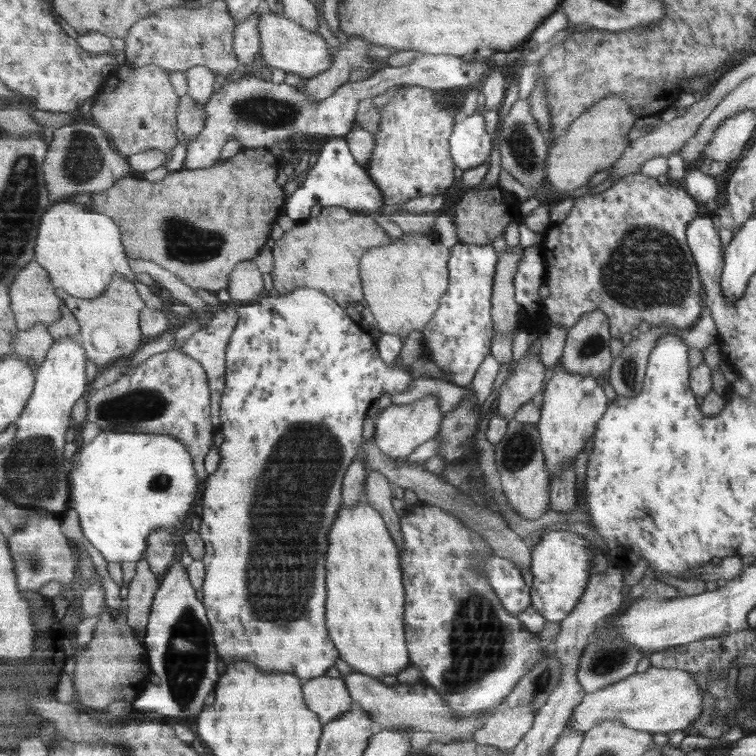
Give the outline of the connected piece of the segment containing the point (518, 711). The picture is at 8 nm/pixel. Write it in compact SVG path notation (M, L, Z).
M502 702L481 727L473 730L472 741L508 753L532 729L534 713L530 706L509 708Z

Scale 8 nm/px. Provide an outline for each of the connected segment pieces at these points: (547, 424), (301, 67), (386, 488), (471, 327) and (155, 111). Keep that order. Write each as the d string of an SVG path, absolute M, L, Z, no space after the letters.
M559 362L548 369L544 385L540 417L535 427L545 459L544 469L551 479L566 464L573 463L577 453L585 448L587 440L592 440L595 423L605 412L608 400L603 395L600 381L586 374L569 374Z
M264 10L260 14L260 52L264 61L271 68L279 68L287 74L294 72L302 77L314 77L331 68L336 54L331 55L331 48L325 38L316 30L307 30L300 23L287 18L284 14Z
M372 471L367 477L366 480L366 497L367 503L371 505L375 510L379 510L383 515L385 522L387 523L389 532L391 536L395 539L398 549L401 552L401 560L402 554L404 553L405 539L402 531L402 524L399 518L399 514L395 512L395 508L393 508L393 484L390 480L381 474L379 471Z
M459 242L452 249L452 258L448 260L450 285L441 299L440 307L434 319L422 330L427 356L442 371L450 376L450 382L457 386L470 386L473 375L485 356L489 354L489 342L492 342L492 278L495 276L496 255L491 245L473 245Z
M158 64L126 66L120 83L96 95L89 120L107 131L114 146L124 156L130 157L153 149L169 155L179 144L180 97L169 80L169 74L170 70Z

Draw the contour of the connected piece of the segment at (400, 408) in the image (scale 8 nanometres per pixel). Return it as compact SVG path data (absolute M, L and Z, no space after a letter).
M430 394L413 404L391 404L380 411L375 419L373 442L393 460L411 456L421 444L440 436L444 415L436 394Z

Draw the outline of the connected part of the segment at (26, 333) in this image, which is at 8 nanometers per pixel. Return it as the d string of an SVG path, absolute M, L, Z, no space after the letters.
M37 323L35 327L20 330L14 336L14 352L21 358L31 358L39 368L45 362L55 341L48 327Z

